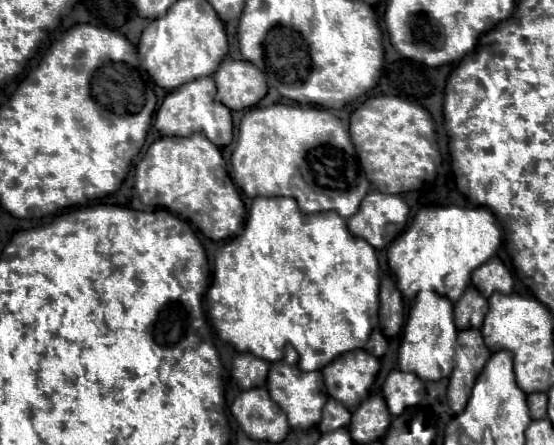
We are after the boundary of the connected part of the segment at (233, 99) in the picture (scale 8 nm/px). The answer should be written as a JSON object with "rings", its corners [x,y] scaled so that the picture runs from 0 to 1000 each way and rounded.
{"rings":[[[410,128],[384,178],[392,187],[392,227],[417,249],[449,245],[482,213],[478,173],[449,137],[424,137]]]}

